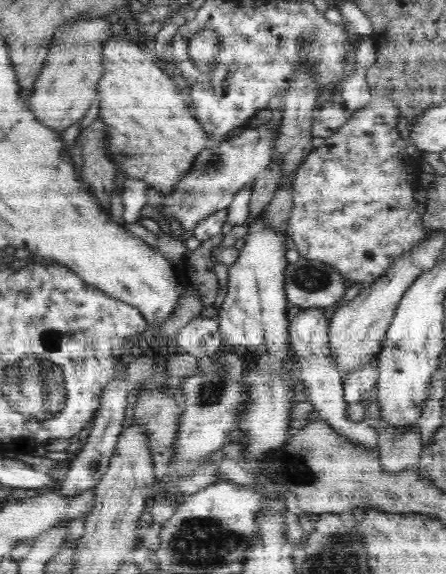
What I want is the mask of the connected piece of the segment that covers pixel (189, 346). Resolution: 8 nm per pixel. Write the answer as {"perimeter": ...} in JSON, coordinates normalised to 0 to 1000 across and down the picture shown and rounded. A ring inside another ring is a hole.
{"perimeter":[[[448,552],[399,577],[395,601],[410,615],[455,625],[500,608],[502,598],[496,591],[491,559],[484,554]]]}

